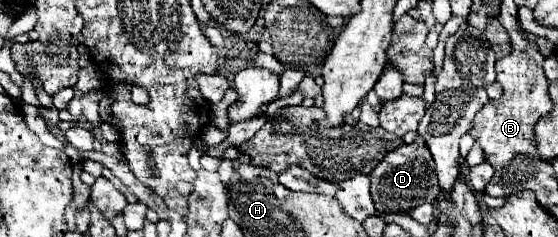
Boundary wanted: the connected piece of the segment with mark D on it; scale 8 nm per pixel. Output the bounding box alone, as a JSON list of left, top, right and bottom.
[371,135,441,213]

